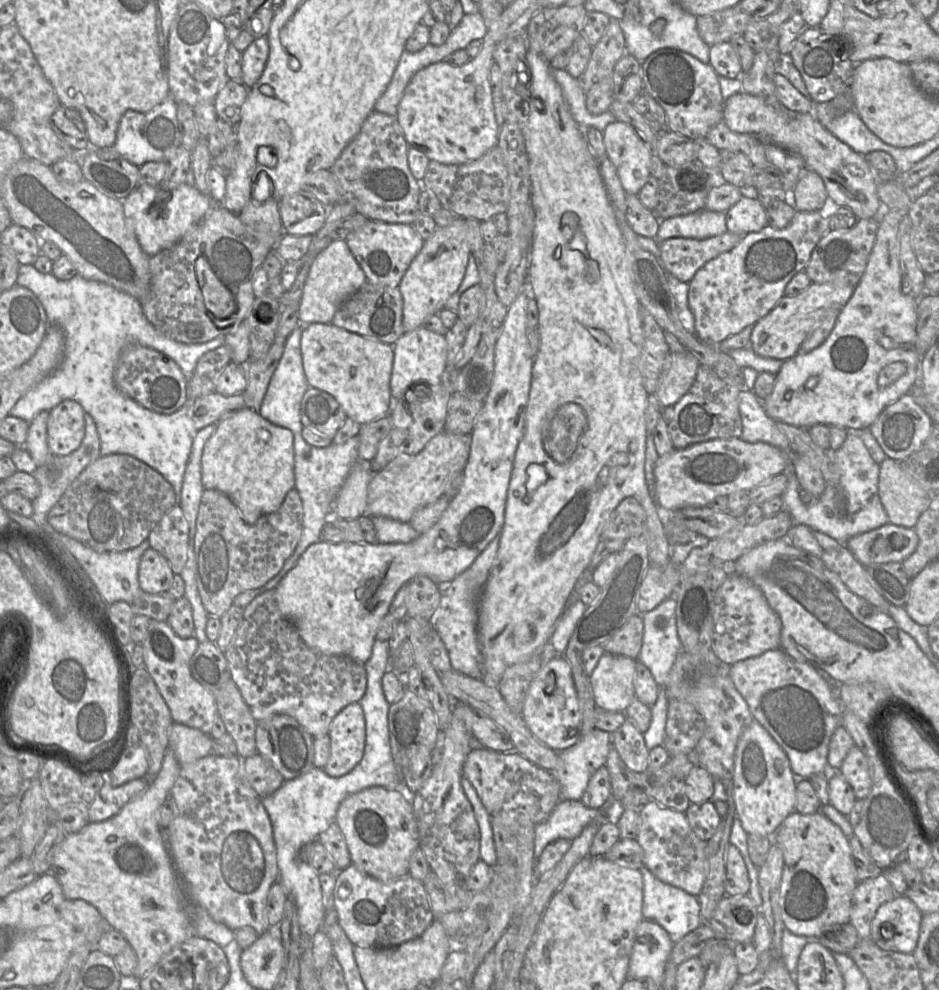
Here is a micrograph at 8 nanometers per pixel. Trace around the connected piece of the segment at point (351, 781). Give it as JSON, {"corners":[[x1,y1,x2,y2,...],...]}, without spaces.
{"corners":[[376,639,372,654,364,664,367,672,367,689,359,702,366,721,366,745,363,758,358,765,349,773,338,777,332,777,323,769,314,766,302,776,284,780,273,794,262,798,273,828,280,872,279,881,296,906,301,932,310,939,321,930,326,908,320,874,313,866,298,857,300,848,318,839,332,823,336,823,338,808,348,796,373,786,399,789,404,783,391,752,388,727,390,703,383,690,383,676,390,668,390,657,388,641]]}

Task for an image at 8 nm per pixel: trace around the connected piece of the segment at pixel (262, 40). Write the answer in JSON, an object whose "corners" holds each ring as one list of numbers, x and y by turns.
{"corners":[[267,36,257,37,242,52,242,83,250,89,262,76,270,53]]}

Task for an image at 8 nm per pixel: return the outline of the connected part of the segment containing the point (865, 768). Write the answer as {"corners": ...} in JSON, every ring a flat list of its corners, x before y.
{"corners":[[853,746,844,759,839,772,852,787,855,797,864,800,872,787,870,766,864,753]]}

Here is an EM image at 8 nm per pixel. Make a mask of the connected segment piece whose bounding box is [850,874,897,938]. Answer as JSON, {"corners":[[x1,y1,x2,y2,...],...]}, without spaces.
{"corners":[[884,874,857,884,852,895,850,923,856,928,860,938,870,937,871,922,877,909,896,895]]}

